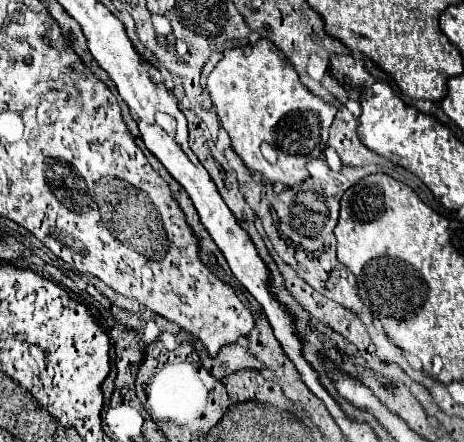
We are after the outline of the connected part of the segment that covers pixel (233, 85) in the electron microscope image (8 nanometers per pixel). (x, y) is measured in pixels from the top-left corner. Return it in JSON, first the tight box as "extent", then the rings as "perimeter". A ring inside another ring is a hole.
{"extent":[207,37,337,187],"perimeter":[[[261,37],[257,43],[227,49],[223,59],[219,59],[215,69],[209,73],[207,89],[223,129],[231,137],[233,151],[249,169],[259,171],[265,177],[265,183],[283,183],[285,187],[293,187],[309,177],[305,163],[319,157],[327,147],[329,127],[337,109],[335,105],[315,97],[299,81],[295,67],[269,39]],[[263,141],[275,145],[279,153],[275,165],[261,155],[259,147]]]}

